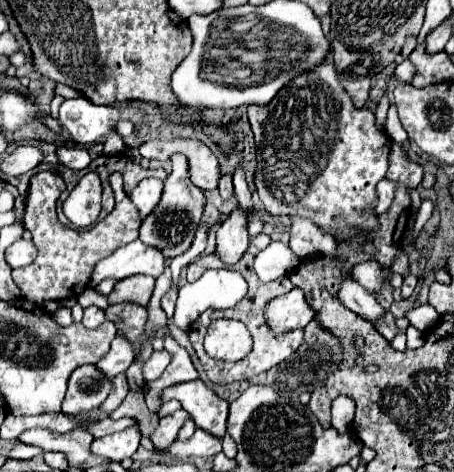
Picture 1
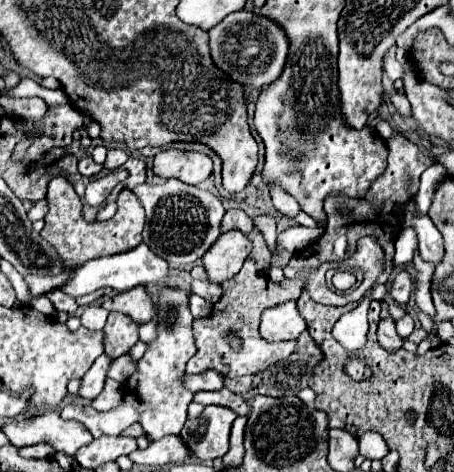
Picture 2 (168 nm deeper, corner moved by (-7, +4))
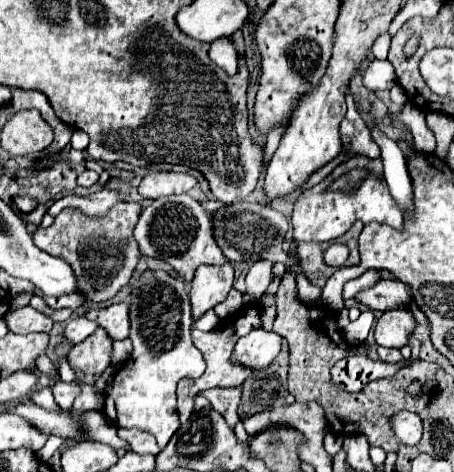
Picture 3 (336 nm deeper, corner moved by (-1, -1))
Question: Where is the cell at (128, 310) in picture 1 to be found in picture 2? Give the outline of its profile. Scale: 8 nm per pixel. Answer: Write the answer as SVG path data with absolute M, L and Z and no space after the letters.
M109 313L105 325L105 353L117 359L119 355L127 353L139 341L139 325L123 313Z

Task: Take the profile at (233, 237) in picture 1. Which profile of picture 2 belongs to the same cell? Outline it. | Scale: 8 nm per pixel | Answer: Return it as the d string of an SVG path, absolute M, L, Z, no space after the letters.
M239 229L223 233L219 241L215 241L215 245L211 245L211 249L203 255L203 267L207 269L209 279L213 283L219 283L239 273L251 249L253 243L247 233Z

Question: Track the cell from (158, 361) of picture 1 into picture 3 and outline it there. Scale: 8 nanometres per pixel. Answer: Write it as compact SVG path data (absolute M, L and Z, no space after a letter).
M147 268L131 284L129 296L131 356L117 368L113 384L105 390L105 416L121 428L141 428L157 438L161 448L179 428L175 388L181 378L199 378L205 370L201 352L191 342L191 304L185 284L161 268Z

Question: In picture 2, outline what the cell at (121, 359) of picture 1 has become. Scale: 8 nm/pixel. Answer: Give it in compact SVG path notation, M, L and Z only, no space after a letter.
M103 353L99 359L95 359L95 363L91 365L91 369L89 369L89 371L85 373L85 377L83 377L83 385L81 385L81 391L79 391L81 397L85 397L85 399L95 399L95 397L101 393L111 363L113 363L113 359L107 357L105 353Z

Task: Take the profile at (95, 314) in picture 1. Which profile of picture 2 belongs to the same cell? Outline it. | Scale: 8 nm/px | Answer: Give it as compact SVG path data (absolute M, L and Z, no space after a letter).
M89 305L87 309L83 309L81 313L81 325L87 329L103 329L105 321L107 321L109 311L99 307L99 305Z

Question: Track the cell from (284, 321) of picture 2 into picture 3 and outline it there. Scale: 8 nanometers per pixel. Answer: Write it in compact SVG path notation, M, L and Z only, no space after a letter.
M263 328L251 330L247 336L239 338L233 350L233 364L249 366L251 370L267 368L281 350L281 336L275 332L267 332Z

